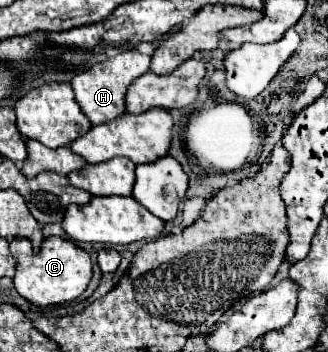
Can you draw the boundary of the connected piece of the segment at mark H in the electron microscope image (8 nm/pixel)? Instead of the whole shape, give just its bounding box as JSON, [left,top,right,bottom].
[70,48,150,124]

